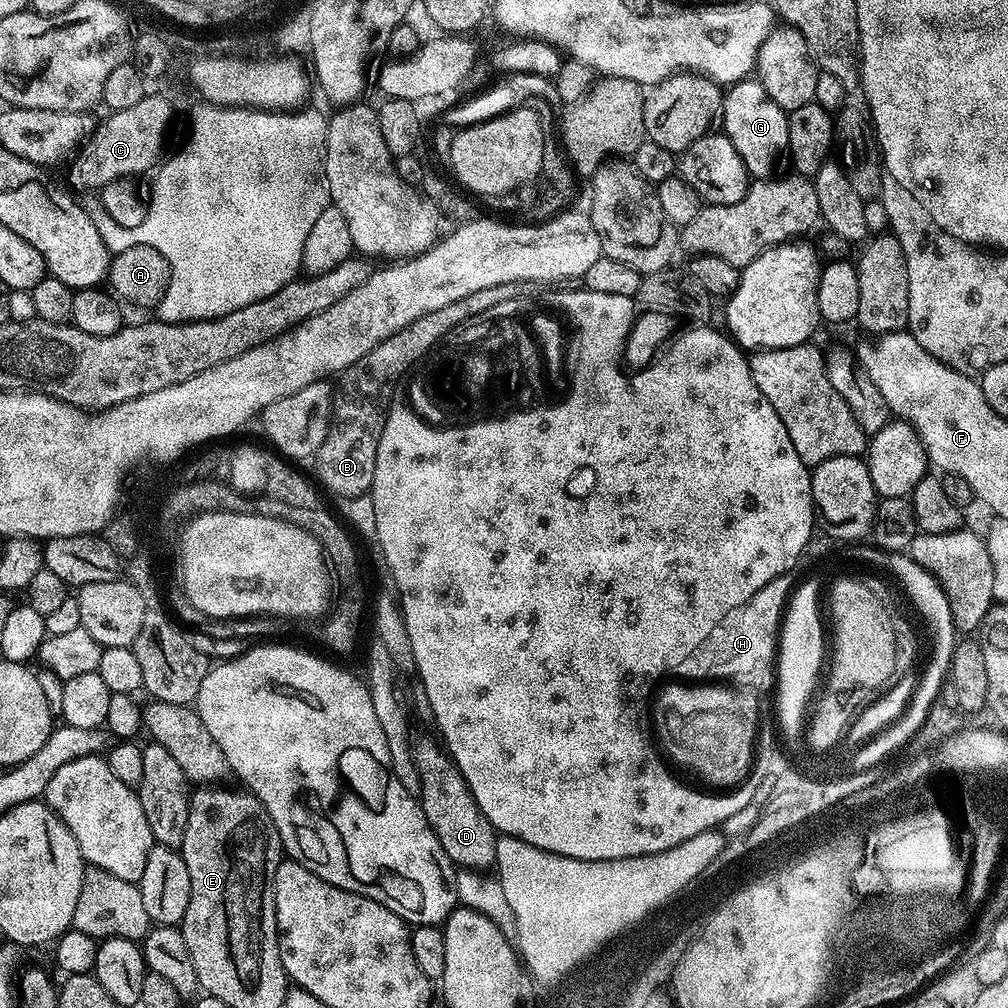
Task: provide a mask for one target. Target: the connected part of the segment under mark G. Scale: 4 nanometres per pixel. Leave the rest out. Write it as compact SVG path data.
M745 78L723 93L722 124L723 120L722 131L734 142L734 150L738 150L738 158L742 158L749 177L771 177L777 171L776 163L783 161L788 151L788 113L766 94L759 79Z

